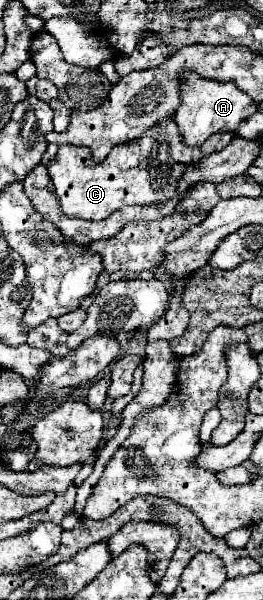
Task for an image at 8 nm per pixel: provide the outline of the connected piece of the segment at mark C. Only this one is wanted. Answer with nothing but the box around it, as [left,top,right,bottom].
[47,118,233,222]

